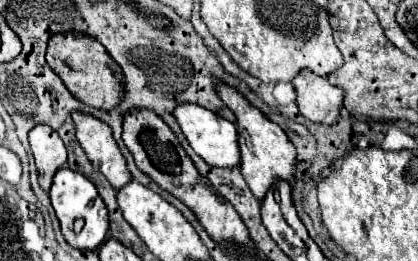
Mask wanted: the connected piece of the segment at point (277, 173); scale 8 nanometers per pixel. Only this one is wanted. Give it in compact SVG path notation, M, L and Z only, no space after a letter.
M213 80L213 90L221 98L221 102L237 116L237 132L239 132L239 150L241 150L241 174L247 180L251 192L263 200L265 192L269 190L269 184L273 180L287 180L293 182L295 172L295 148L289 142L287 134L281 130L279 124L275 124L269 116L265 116L259 108L247 102L247 98L237 92L233 86L223 84L221 80Z

